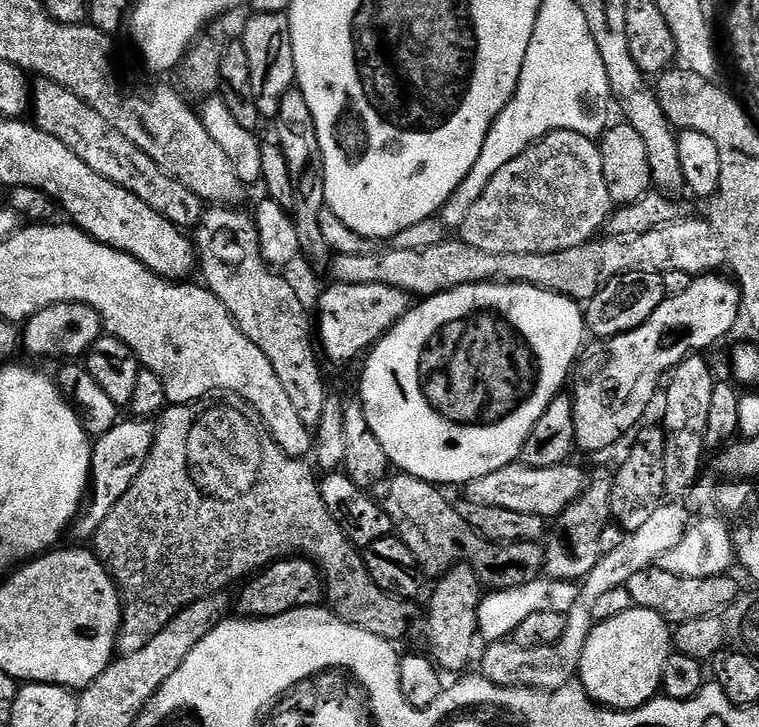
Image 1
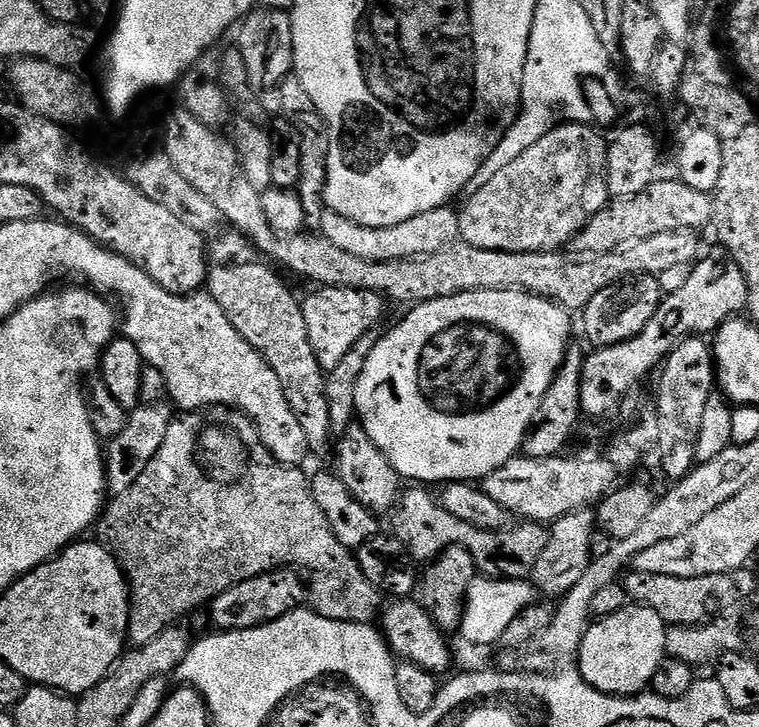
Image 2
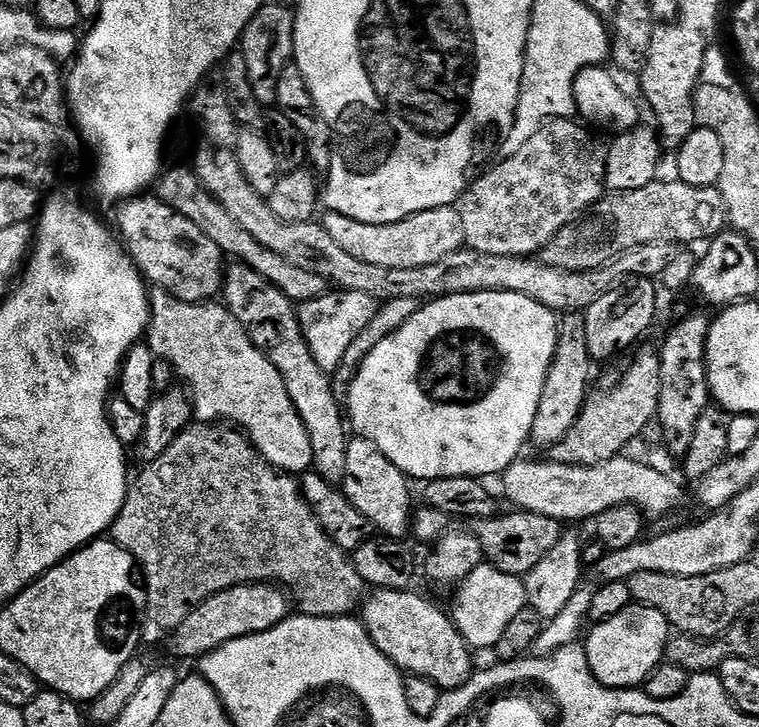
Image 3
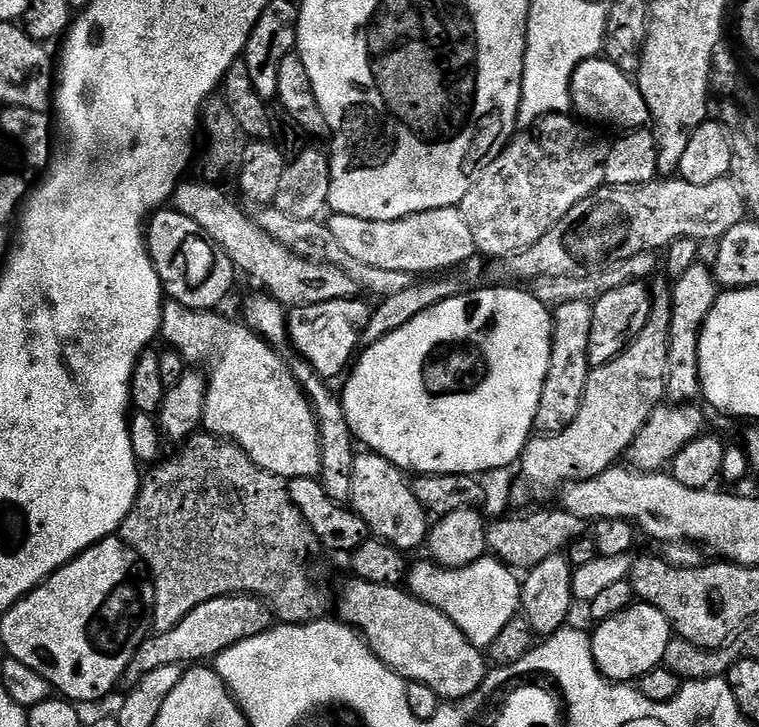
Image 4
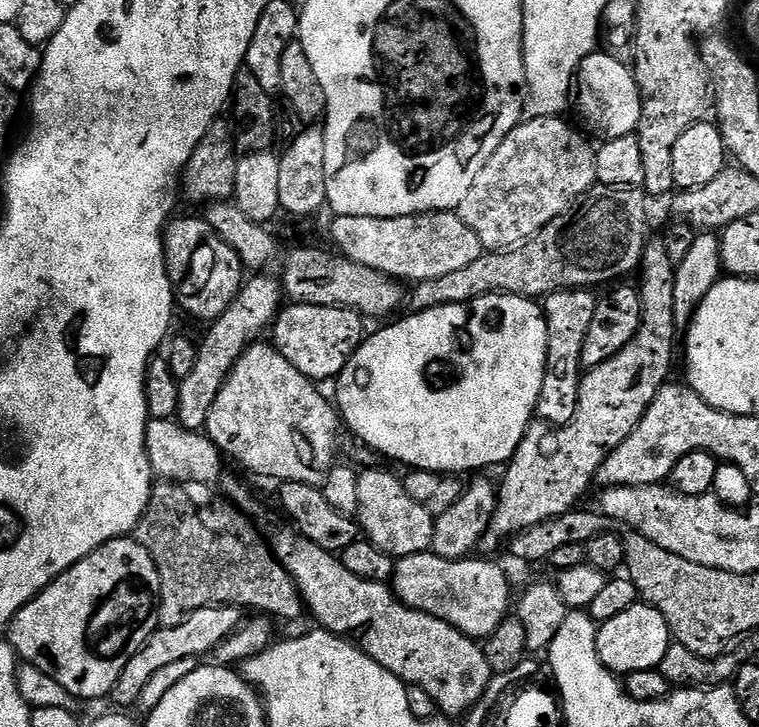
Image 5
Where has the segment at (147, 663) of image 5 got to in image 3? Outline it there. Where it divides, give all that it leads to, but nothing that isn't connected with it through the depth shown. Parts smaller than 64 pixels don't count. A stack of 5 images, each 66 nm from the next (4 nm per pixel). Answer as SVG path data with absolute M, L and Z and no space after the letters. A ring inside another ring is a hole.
M279 584L234 586L230 590L222 590L222 594L214 594L214 598L206 598L206 602L202 602L202 606L191 612L186 622L172 632L166 644L172 647L174 655L184 660L192 660L195 656L206 658L214 650L226 646L226 642L274 630L274 626L287 620L293 612L294 605L289 593Z

